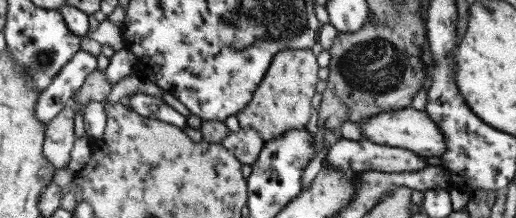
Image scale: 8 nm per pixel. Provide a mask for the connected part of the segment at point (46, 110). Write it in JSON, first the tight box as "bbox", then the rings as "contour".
{"bbox":[35,51,97,126],"contour":[[[78,51],[56,75],[52,84],[38,96],[35,106],[36,120],[47,126],[64,107],[71,104],[70,100],[84,84],[86,77],[97,70],[97,57],[86,51]]]}

